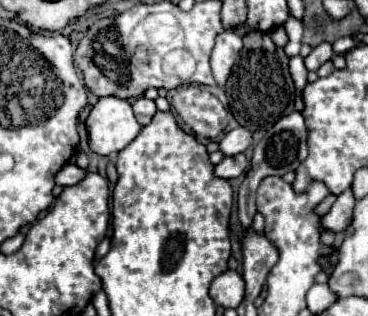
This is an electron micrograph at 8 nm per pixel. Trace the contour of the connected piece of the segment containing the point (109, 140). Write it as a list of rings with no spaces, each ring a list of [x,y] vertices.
[[[101,97],[87,117],[89,147],[97,155],[111,155],[125,149],[141,131],[129,101]]]

